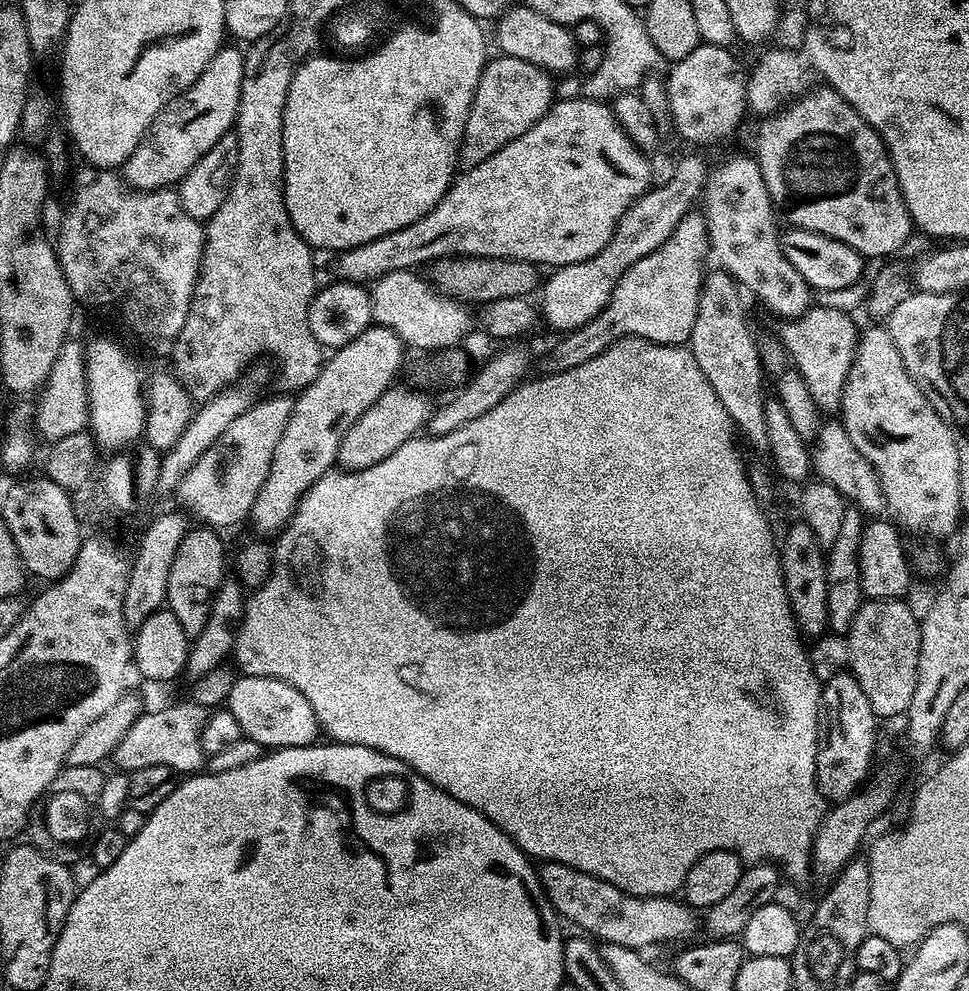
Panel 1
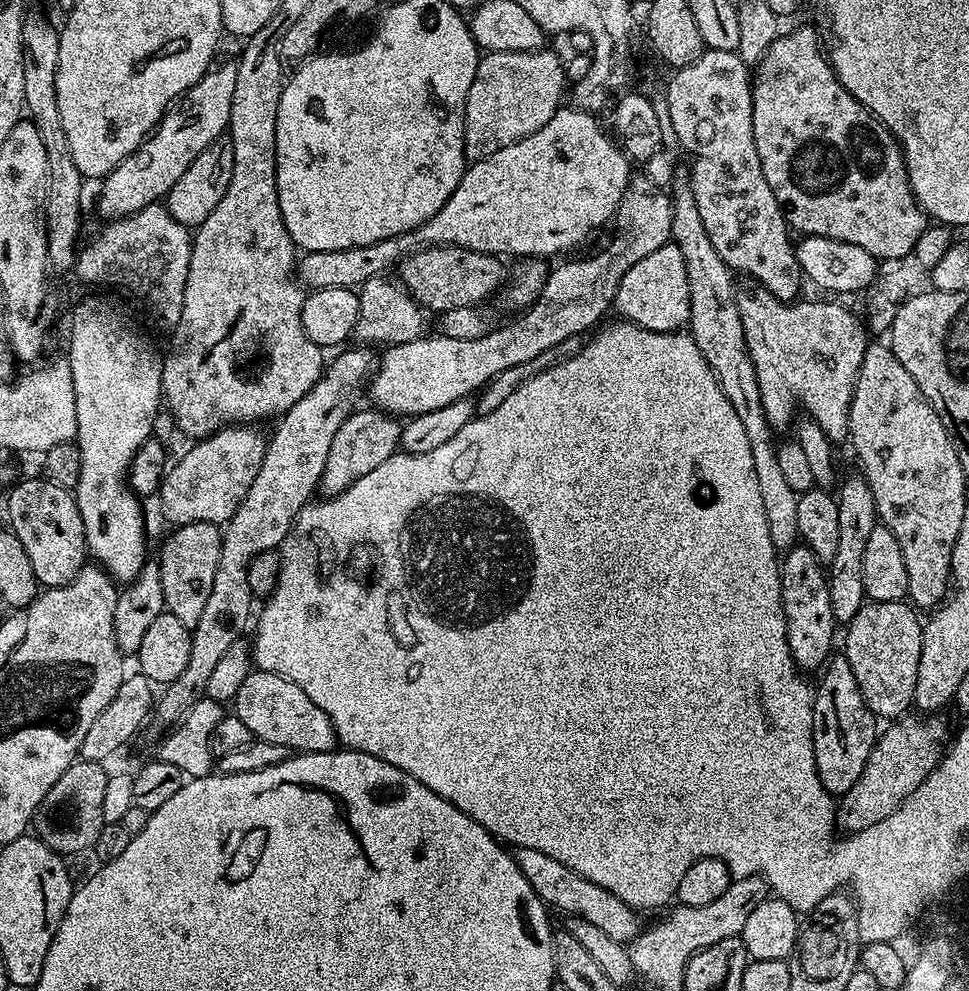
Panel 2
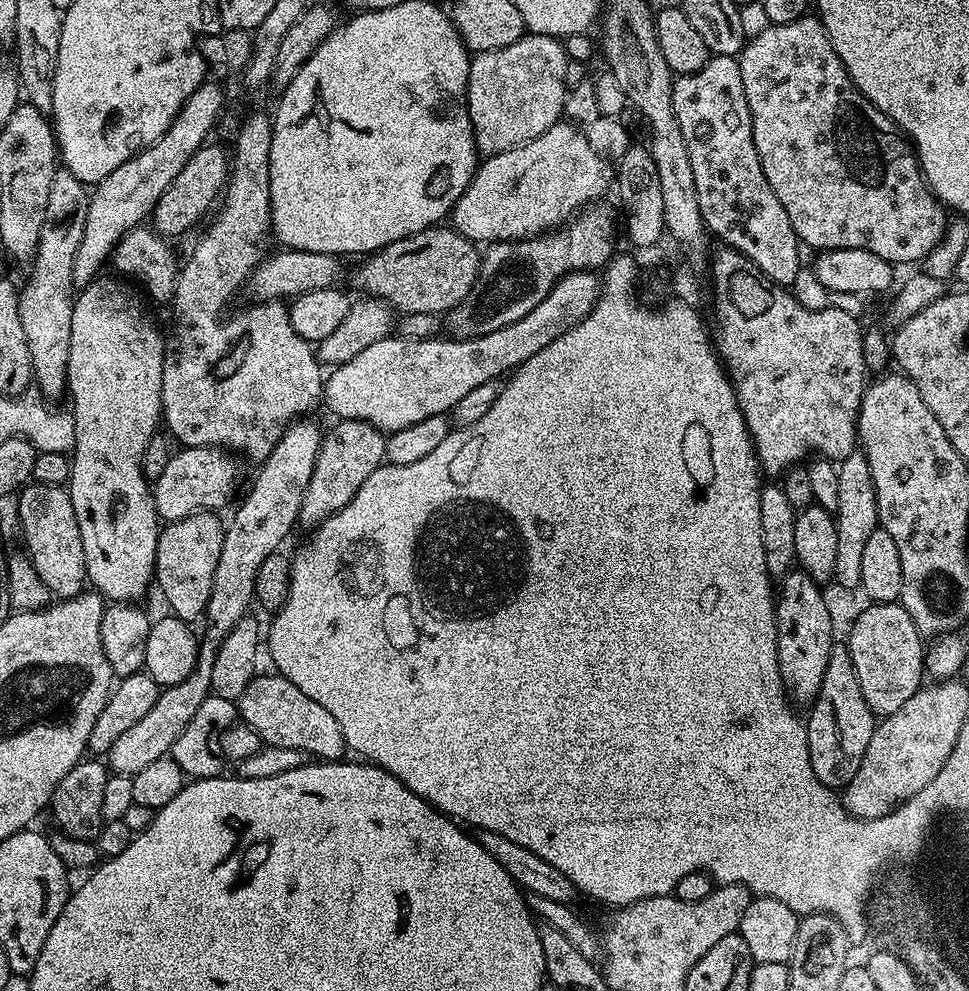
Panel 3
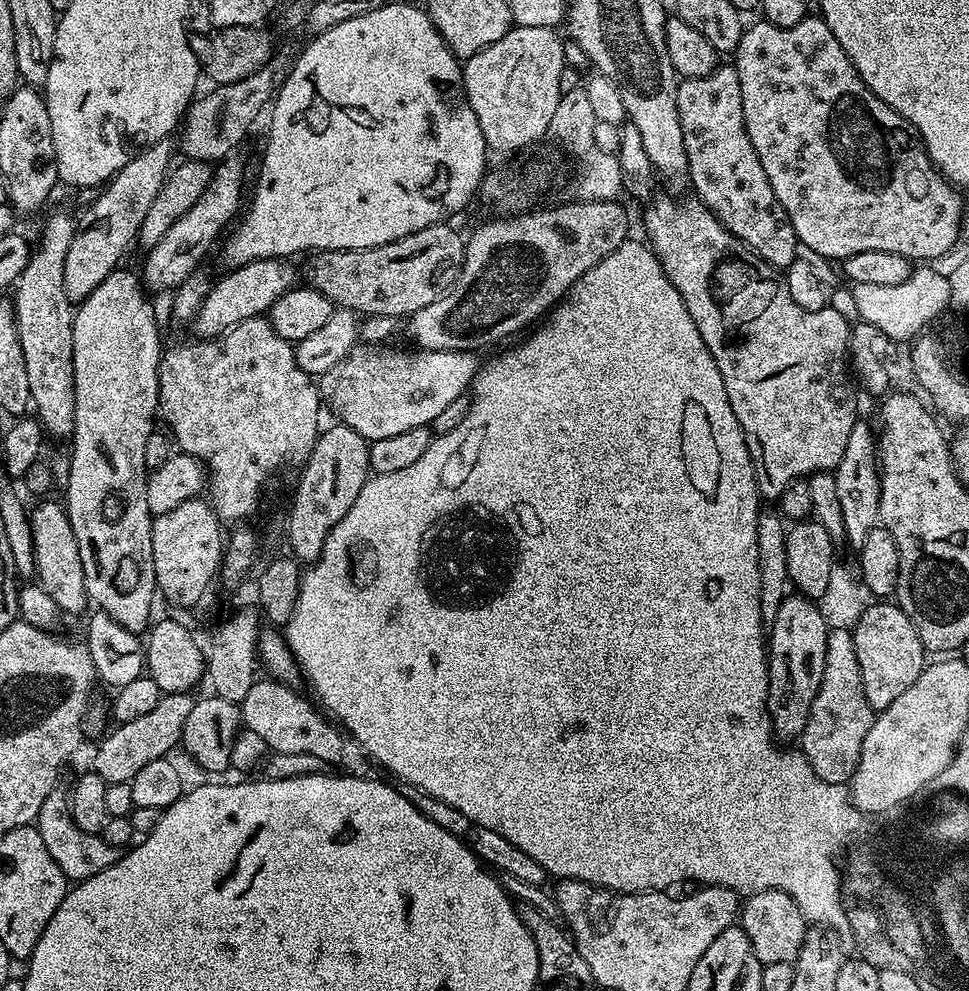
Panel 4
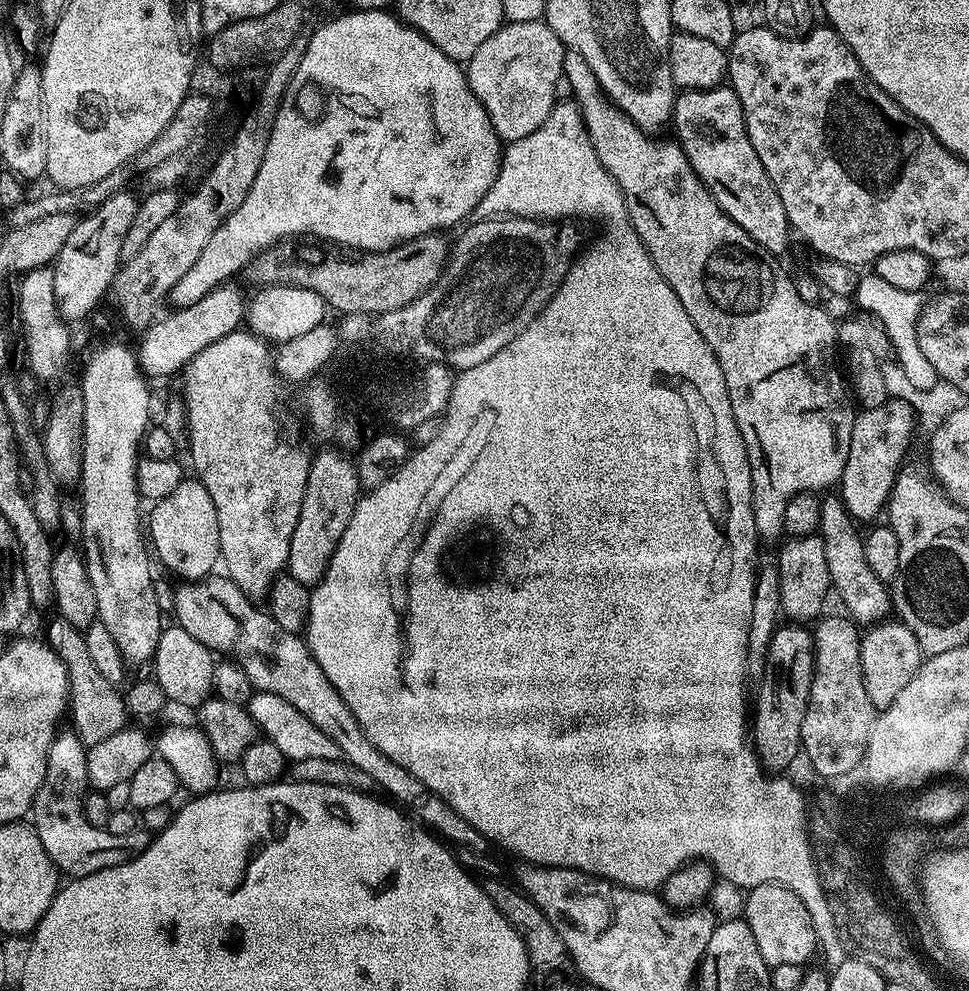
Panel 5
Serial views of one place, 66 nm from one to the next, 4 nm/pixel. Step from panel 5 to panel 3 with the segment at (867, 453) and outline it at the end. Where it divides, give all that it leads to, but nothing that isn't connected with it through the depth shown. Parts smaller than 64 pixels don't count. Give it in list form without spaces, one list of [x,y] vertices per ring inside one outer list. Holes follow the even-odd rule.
[[[860,450],[851,452],[848,457],[839,461],[837,474],[838,504],[834,515],[838,530],[838,550],[834,558],[836,571],[834,580],[837,584],[856,590],[859,589],[862,578],[862,553],[865,550],[866,541],[878,526],[874,478],[870,474],[870,466],[866,462],[863,451]]]

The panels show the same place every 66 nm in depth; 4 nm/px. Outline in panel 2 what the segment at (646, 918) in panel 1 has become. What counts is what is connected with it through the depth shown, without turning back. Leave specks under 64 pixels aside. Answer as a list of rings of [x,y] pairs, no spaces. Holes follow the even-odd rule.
[[[518,848],[514,852],[518,862],[518,870],[526,874],[526,882],[534,886],[534,894],[549,909],[557,908],[564,916],[582,918],[582,922],[590,922],[593,926],[598,926],[602,934],[610,934],[620,944],[627,945],[641,931],[641,913],[632,908],[626,902],[622,902],[617,896],[612,896],[608,890],[602,890],[590,878],[582,878],[578,870],[570,870],[570,866],[562,866],[550,854],[542,854],[542,850],[530,850],[529,848]]]

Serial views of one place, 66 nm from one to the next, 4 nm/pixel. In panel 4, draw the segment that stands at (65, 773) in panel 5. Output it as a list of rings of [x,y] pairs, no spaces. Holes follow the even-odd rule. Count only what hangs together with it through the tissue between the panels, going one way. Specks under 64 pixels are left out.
[[[57,786],[46,794],[46,802],[42,802],[42,810],[38,810],[34,826],[42,834],[42,842],[46,842],[46,850],[50,850],[50,858],[58,862],[58,870],[69,882],[79,882],[114,866],[118,859],[118,849],[110,846],[103,835],[86,834],[76,825],[72,811],[68,805],[69,789]]]

